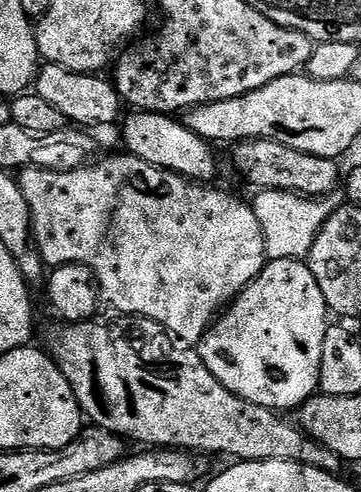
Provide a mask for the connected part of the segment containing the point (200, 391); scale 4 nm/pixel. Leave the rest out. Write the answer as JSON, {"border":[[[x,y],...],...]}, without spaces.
{"border":[[[120,315],[111,319],[115,320],[108,324],[55,322],[42,341],[47,355],[54,360],[61,374],[65,374],[75,399],[79,401],[80,412],[94,427],[109,430],[127,442],[136,440],[139,446],[182,448],[192,454],[216,452],[219,456],[232,456],[230,459],[235,462],[291,460],[294,464],[313,466],[323,472],[342,473],[345,461],[333,454],[333,450],[309,438],[292,421],[291,425],[282,420],[278,411],[257,406],[230,392],[192,353],[191,356],[187,353],[190,351],[186,347],[176,343],[160,323],[143,316]]]}

